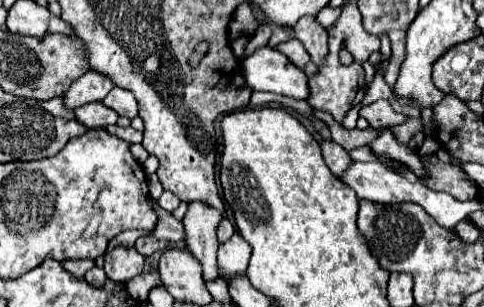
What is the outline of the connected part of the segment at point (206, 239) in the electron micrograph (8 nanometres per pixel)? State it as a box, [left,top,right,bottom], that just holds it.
[183,202,223,280]

